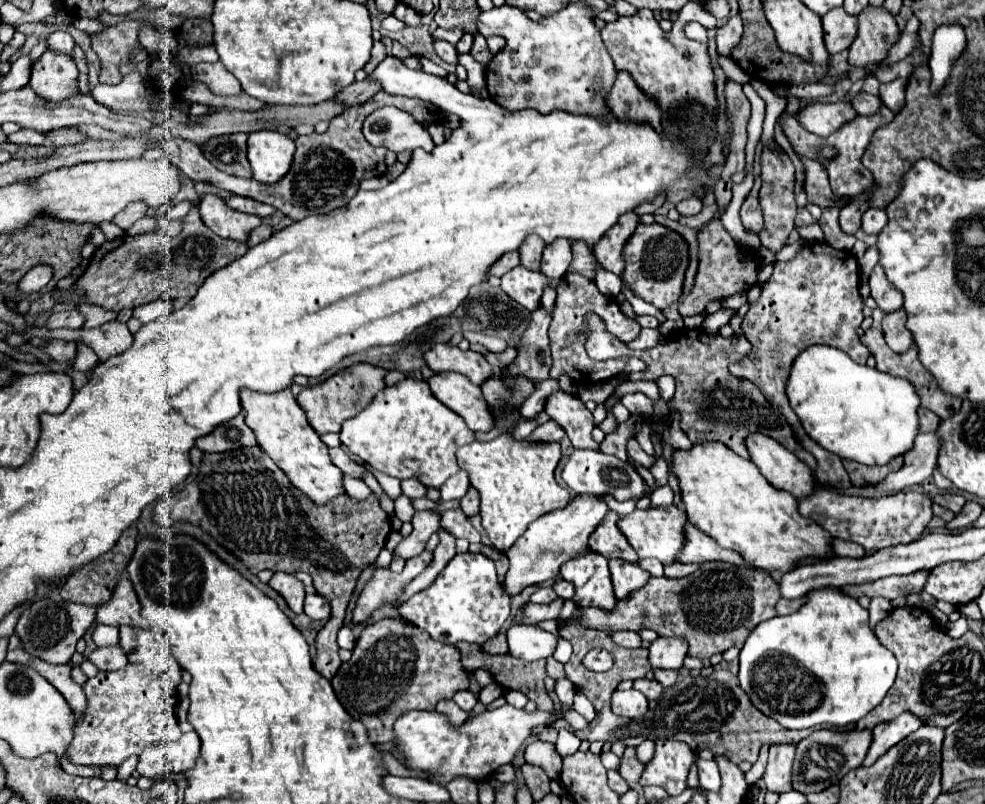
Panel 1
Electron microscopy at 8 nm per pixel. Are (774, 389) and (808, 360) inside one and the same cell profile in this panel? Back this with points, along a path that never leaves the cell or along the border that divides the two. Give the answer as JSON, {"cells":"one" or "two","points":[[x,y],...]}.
{"cells":"two","points":[[800,420],[789,405],[789,400],[785,393],[785,383],[796,356],[799,356],[808,346],[813,345],[833,346],[843,350],[848,356]]}

